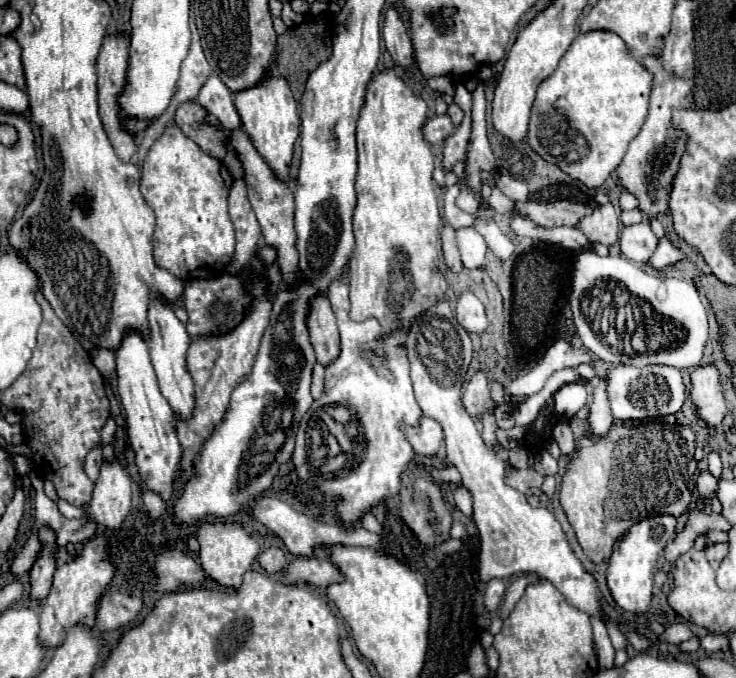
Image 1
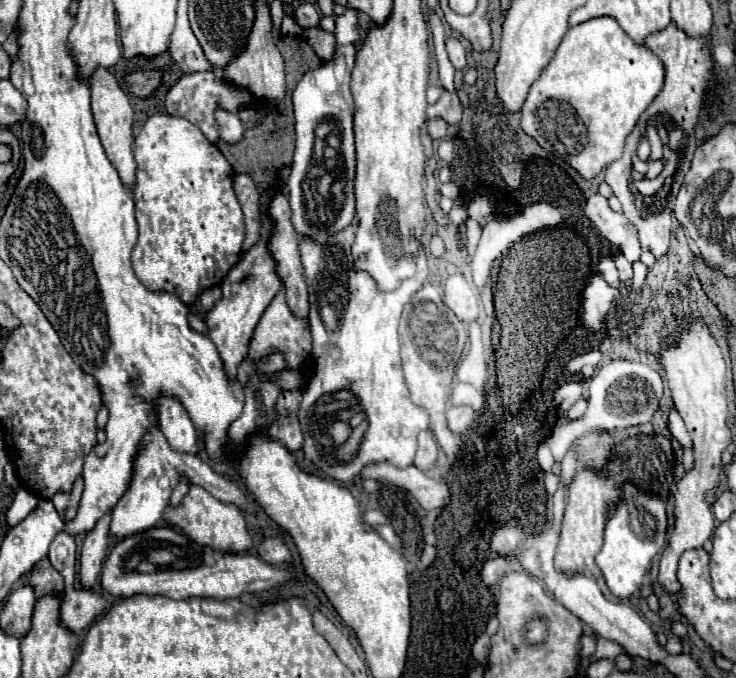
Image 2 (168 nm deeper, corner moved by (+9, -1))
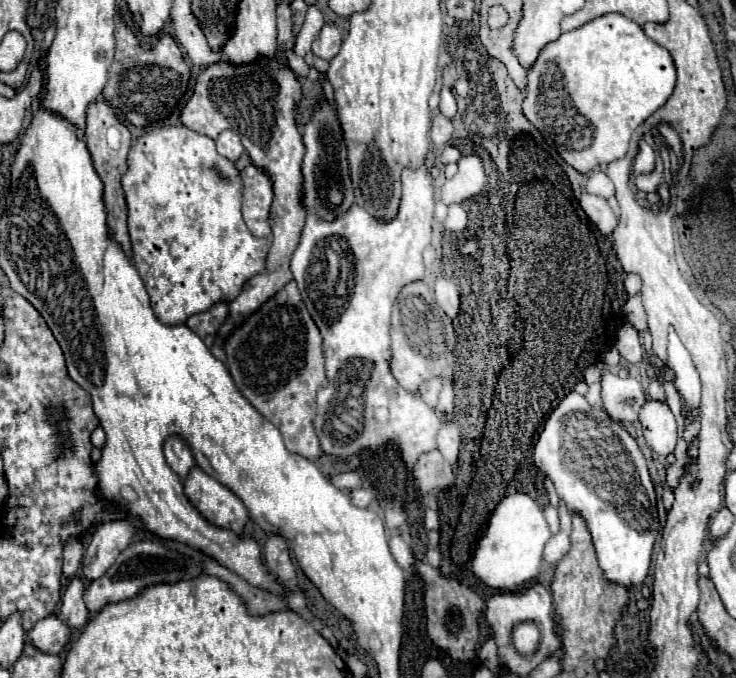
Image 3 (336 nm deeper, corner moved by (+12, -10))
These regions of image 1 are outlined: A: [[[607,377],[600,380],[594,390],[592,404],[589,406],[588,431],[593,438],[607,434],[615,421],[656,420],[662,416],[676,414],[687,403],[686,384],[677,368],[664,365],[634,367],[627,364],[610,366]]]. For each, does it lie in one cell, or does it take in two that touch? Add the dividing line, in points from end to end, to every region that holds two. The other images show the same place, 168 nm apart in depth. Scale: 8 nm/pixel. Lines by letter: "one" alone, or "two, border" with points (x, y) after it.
A: two, border (607, 377), (606, 393), (611, 413), (615, 420)

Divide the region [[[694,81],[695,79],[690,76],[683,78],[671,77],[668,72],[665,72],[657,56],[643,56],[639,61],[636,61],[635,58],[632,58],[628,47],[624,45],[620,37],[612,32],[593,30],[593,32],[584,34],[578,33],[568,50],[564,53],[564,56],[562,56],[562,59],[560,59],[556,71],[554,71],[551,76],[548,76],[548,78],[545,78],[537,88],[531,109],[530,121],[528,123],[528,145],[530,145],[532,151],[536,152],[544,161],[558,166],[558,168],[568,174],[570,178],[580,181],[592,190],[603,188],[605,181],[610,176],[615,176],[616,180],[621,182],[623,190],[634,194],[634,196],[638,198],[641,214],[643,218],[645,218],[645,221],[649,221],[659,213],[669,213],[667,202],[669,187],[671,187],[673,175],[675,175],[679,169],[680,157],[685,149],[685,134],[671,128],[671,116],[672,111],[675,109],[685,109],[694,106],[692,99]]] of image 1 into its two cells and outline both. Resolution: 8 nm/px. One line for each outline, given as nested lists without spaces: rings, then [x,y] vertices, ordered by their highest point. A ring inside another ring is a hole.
[[[603,30],[578,33],[560,59],[556,71],[537,88],[528,123],[528,145],[544,161],[558,166],[570,178],[592,190],[603,188],[605,181],[614,176],[630,142],[644,125],[648,115],[652,78],[652,73],[632,58],[628,47],[618,35]]]
[[[643,56],[639,63],[647,72],[652,73],[652,87],[649,94],[649,109],[644,125],[632,139],[622,163],[614,173],[621,182],[623,190],[634,194],[639,201],[639,209],[645,221],[659,213],[669,213],[668,194],[673,175],[679,169],[681,154],[685,149],[685,134],[671,128],[672,111],[694,106],[692,99],[694,81],[690,76],[674,78],[665,72],[657,56]]]

